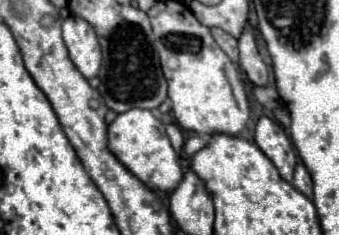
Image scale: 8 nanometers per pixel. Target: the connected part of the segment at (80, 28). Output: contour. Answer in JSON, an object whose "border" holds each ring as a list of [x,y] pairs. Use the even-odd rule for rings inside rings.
{"border":[[[68,16],[62,24],[62,36],[64,36],[66,48],[70,52],[70,60],[74,62],[74,66],[86,78],[98,76],[102,50],[100,50],[94,26],[82,20],[80,16]]]}

